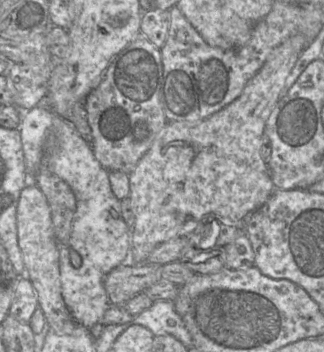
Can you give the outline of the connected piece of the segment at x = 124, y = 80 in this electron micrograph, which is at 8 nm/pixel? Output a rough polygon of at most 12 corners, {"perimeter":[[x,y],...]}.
{"perimeter":[[140,31],[85,98],[95,158],[130,174],[166,126]]}

